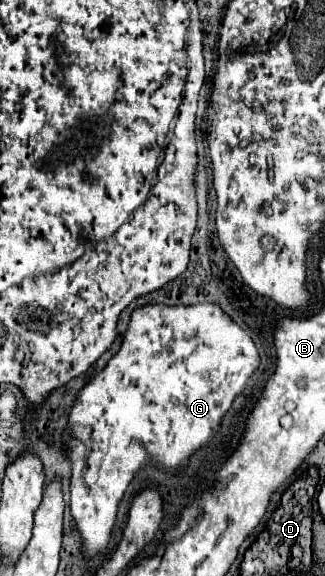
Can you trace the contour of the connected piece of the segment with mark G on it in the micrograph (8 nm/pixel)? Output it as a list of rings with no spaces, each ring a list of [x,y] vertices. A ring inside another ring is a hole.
[[[209,302],[209,304],[195,304],[195,306],[143,306],[143,308],[137,308],[131,314],[129,330],[125,334],[121,350],[107,362],[107,366],[103,368],[101,374],[97,374],[89,384],[83,386],[83,390],[77,396],[77,402],[75,402],[71,414],[69,414],[69,432],[73,432],[75,436],[63,436],[63,440],[69,444],[69,460],[71,460],[71,468],[73,468],[73,474],[71,474],[71,514],[73,514],[77,528],[83,536],[83,548],[81,550],[83,550],[85,556],[93,556],[107,546],[113,524],[115,524],[117,506],[119,506],[123,492],[129,486],[133,474],[141,466],[145,466],[149,460],[155,460],[167,472],[177,474],[187,464],[189,456],[195,450],[199,450],[201,446],[205,446],[213,438],[213,434],[219,430],[223,414],[231,408],[235,396],[243,392],[249,376],[257,370],[257,366],[259,366],[259,354],[257,354],[253,340],[217,304]]]

